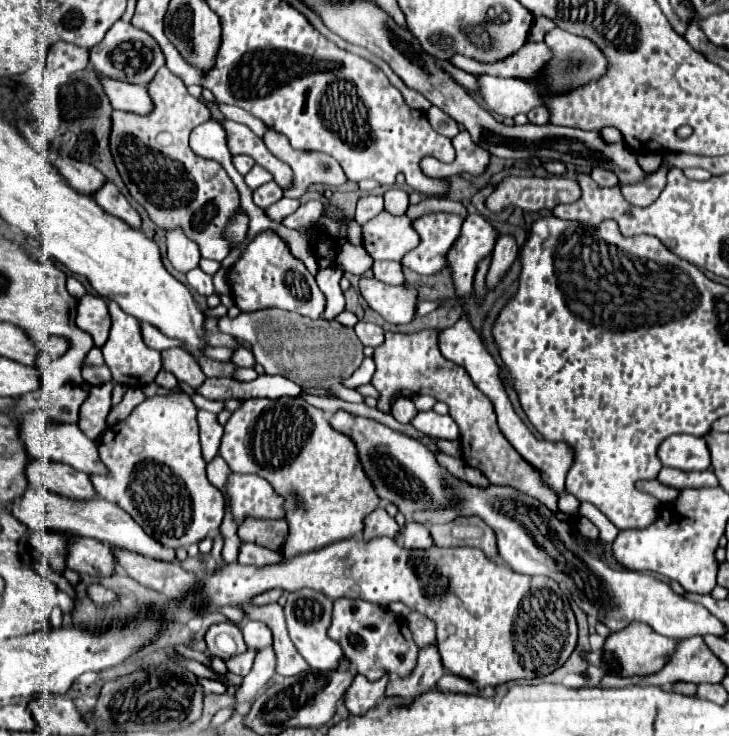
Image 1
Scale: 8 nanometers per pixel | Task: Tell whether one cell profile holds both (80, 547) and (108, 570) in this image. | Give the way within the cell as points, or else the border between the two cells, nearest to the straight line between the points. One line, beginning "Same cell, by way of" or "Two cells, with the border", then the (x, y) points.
Same cell, by way of (98, 554)

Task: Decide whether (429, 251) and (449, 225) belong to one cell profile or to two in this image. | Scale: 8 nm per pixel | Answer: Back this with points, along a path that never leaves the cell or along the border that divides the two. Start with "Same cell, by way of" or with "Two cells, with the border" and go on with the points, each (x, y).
Same cell, by way of (447, 238)

